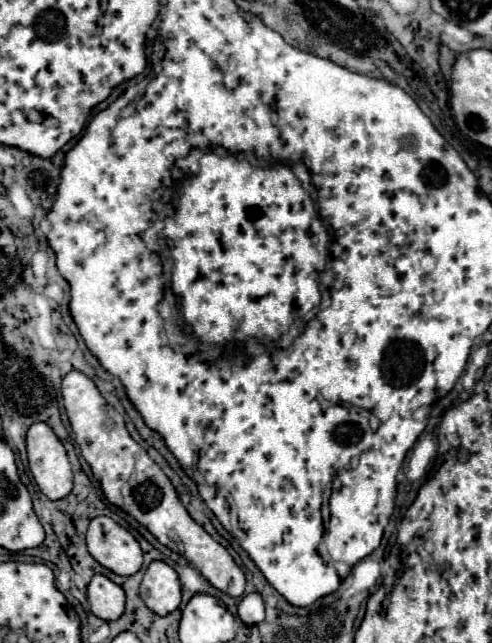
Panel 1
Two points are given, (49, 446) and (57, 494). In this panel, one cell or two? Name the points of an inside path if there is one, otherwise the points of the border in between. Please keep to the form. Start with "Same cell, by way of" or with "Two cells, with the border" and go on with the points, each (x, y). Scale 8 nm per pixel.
Same cell, by way of (50, 471)

